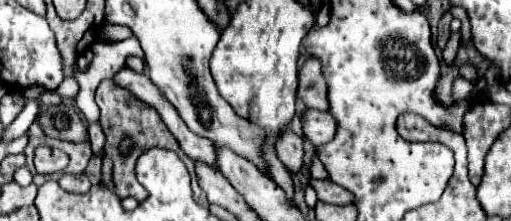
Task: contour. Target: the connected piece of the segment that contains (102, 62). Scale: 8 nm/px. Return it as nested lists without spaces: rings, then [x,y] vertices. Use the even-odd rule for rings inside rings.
[[[134,35],[124,40],[124,42],[115,42],[112,44],[104,44],[97,41],[95,56],[92,62],[86,68],[80,68],[78,64],[72,66],[72,76],[76,78],[80,84],[80,92],[78,92],[78,110],[84,114],[88,124],[100,122],[100,110],[94,102],[94,90],[96,86],[104,80],[104,78],[112,78],[118,68],[124,66],[126,56],[138,56],[145,59],[144,50],[138,42],[138,38]]]

